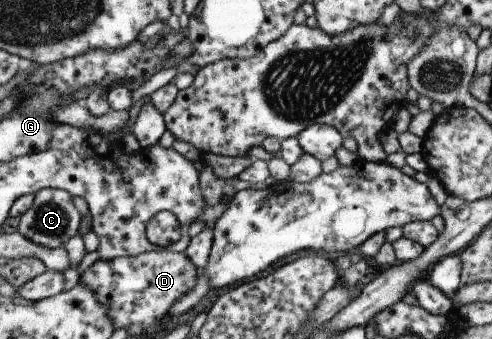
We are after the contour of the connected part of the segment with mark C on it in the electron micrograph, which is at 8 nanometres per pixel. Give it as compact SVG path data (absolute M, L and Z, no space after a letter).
M43 188L37 190L33 195L30 208L27 208L19 216L16 230L26 240L35 245L55 249L64 246L64 242L77 234L81 216L72 203L72 195L62 189Z

